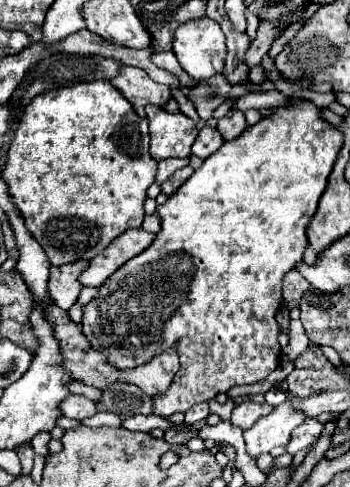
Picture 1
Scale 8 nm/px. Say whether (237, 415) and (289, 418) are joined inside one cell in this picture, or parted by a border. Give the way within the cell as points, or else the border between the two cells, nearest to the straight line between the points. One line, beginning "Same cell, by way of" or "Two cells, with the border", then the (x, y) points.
Two cells, with the border (244, 431), (251, 428), (260, 418), (270, 414), (275, 407)

